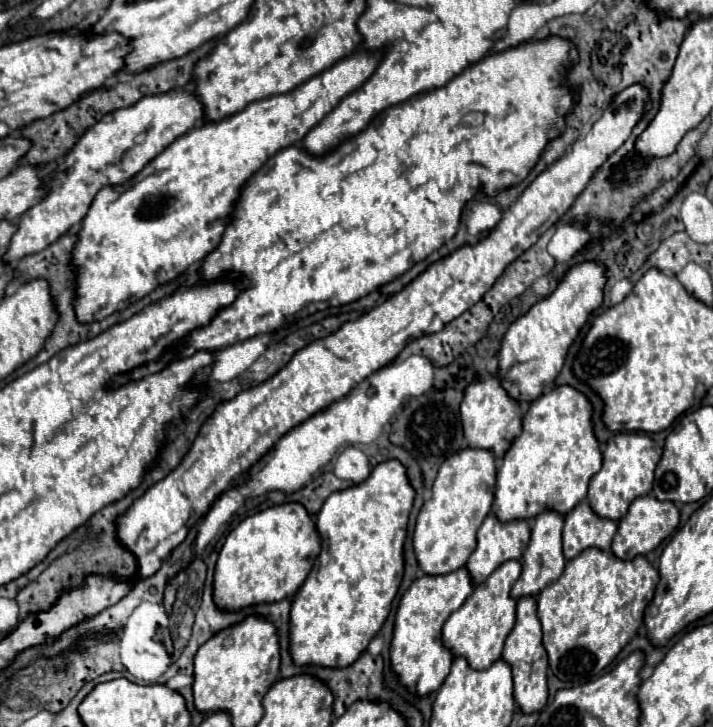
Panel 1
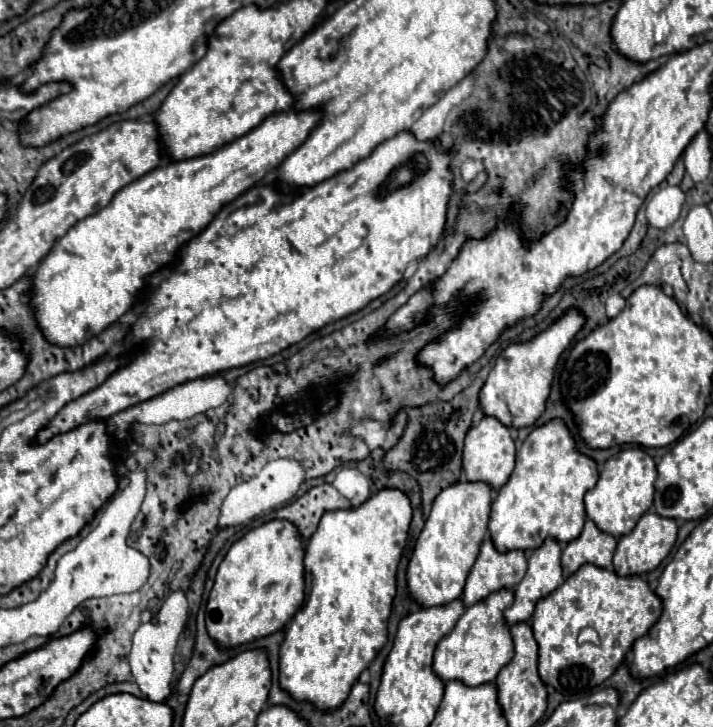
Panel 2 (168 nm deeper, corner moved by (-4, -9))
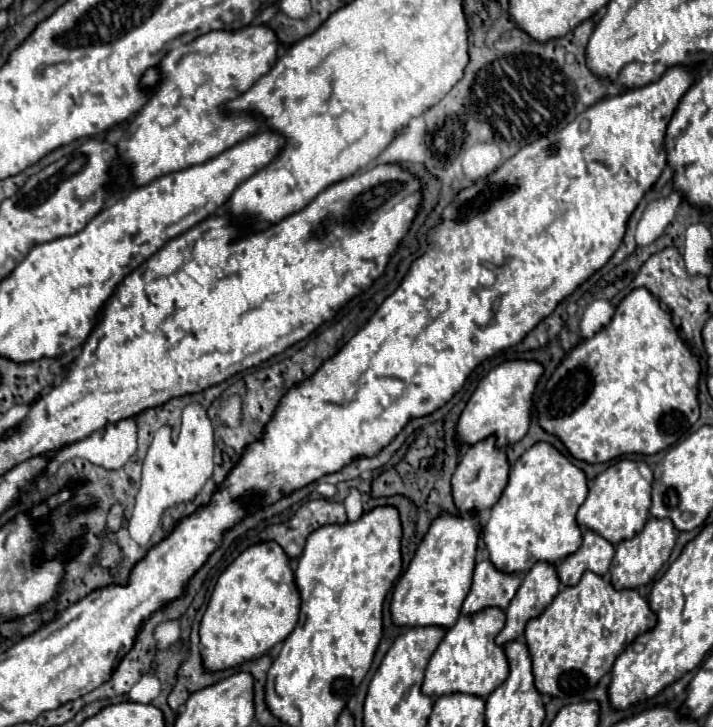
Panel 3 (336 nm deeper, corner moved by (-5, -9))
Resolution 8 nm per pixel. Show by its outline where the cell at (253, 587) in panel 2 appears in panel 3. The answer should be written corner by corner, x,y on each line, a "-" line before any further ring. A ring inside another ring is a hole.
265,541
247,547
219,575
207,611
203,615
199,635
201,635
201,655
203,655
205,669
219,671
219,669
241,665
247,659
261,657
275,643
283,641
291,633
291,627
295,627
295,619
299,619
299,591
295,591
293,571
283,547
277,541

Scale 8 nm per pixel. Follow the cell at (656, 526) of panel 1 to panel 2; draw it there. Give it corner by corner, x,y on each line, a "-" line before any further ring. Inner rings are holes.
652,511
644,513
642,519
638,521
638,525
632,529
632,533
620,537
618,541
618,549
614,553
614,571
620,577
630,577
630,575
644,575
654,571
672,551
674,543
676,543
676,535
678,535
678,525
674,519
666,519
660,517

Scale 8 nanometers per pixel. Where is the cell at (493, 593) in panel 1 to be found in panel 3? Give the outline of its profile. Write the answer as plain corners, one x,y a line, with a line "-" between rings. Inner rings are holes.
485,607
473,615
461,615
453,627
447,629
443,641
435,649
425,669
423,693
439,697
447,693
469,693
487,699
509,675
509,661
501,645
495,643
497,633
505,625
505,611
499,607

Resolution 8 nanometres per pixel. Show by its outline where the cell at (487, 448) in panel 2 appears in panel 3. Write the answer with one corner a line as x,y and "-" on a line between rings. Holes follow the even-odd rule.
489,435
483,441
477,441
475,445
469,445
463,453
463,459
459,461
451,485
453,485
453,499
461,513
469,511
481,511
485,507
493,507
503,493
509,479
509,461
507,453
495,445
495,435

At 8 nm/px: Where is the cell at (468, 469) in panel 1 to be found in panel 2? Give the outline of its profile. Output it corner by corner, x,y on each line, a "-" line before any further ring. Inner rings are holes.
456,483
438,495
432,505
430,517
416,539
416,547
408,561
406,583
410,599
420,607
440,607
462,597
466,577
474,565
482,537
488,529
492,489
484,483

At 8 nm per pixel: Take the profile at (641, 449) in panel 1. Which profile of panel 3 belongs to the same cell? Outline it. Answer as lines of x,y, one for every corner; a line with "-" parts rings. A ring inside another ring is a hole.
619,459
599,473
589,489
585,503
577,511
577,523
599,533
613,545
635,537
649,519
651,507
651,469
645,461

